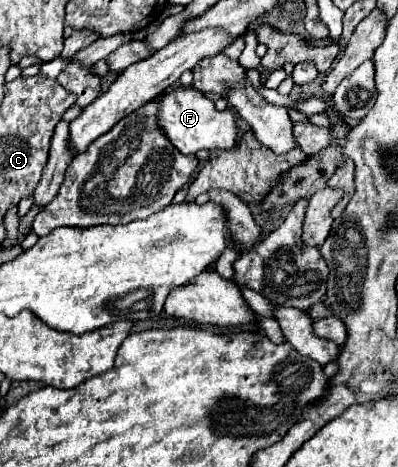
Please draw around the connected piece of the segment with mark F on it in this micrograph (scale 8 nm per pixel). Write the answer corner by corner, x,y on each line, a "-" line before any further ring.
194,87
168,91
162,99
162,109
158,113
158,125
166,131
166,137
172,141
172,145
184,153
196,153
200,149
234,149
238,143
238,127
234,121
234,113
230,109
218,111
204,93
200,93

